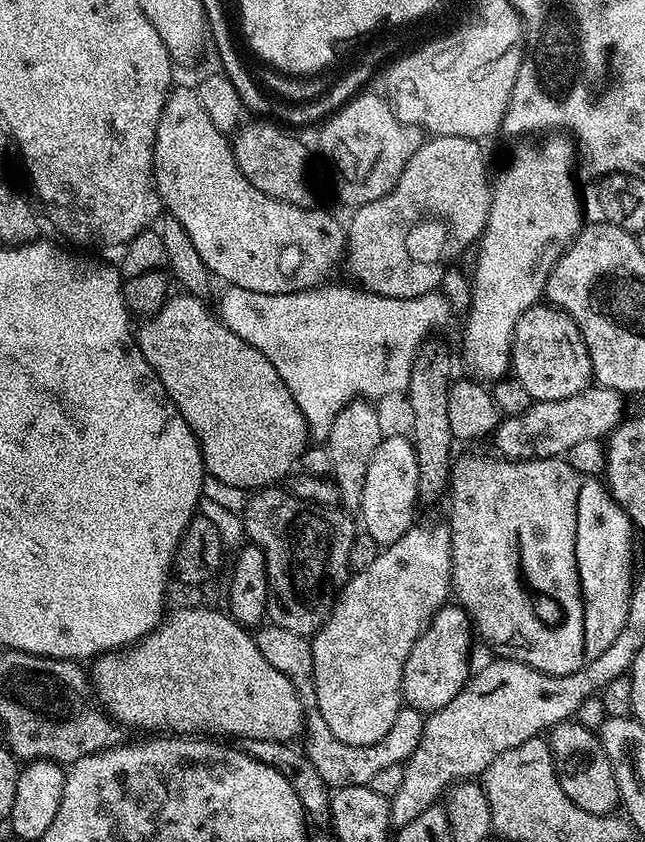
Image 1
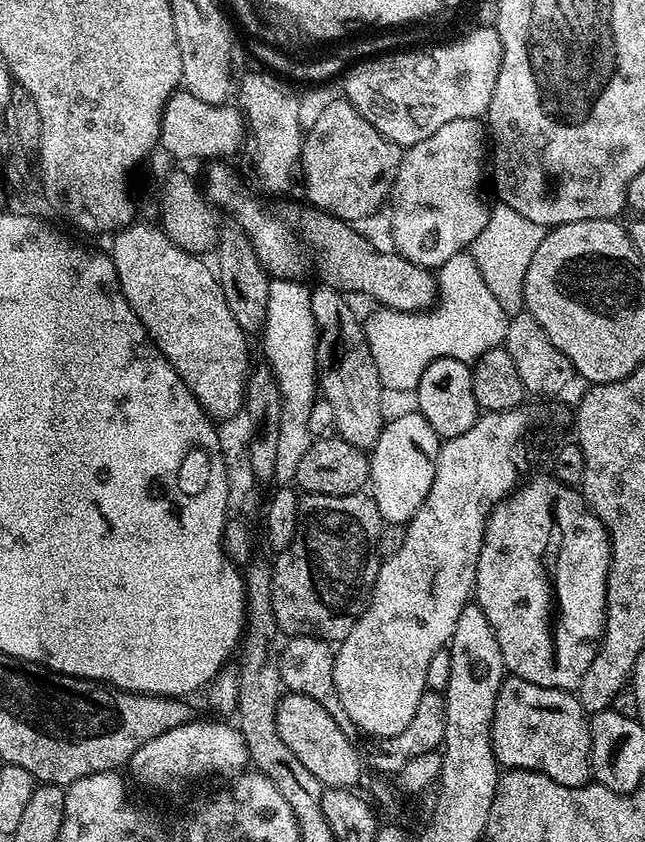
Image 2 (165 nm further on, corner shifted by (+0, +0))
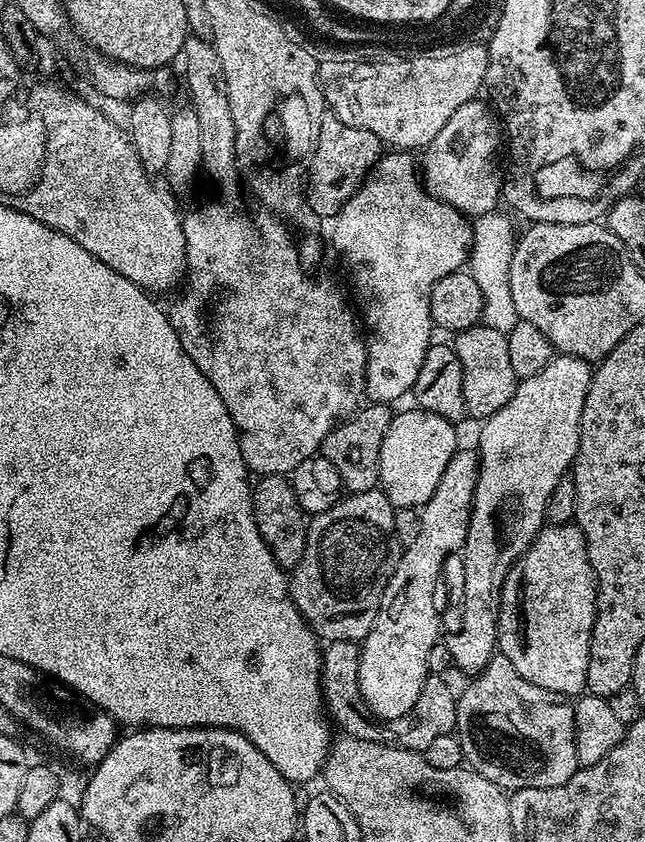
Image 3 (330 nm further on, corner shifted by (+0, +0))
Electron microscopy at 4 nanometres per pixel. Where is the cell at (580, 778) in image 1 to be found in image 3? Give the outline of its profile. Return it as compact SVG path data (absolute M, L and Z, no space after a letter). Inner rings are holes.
M494 654L488 665L471 677L472 680L459 693L456 701L455 735L460 738L464 764L490 778L499 788L549 788L562 786L578 771L576 763L576 727L574 726L573 701L567 696L542 690L534 682L526 682L514 670L510 658Z

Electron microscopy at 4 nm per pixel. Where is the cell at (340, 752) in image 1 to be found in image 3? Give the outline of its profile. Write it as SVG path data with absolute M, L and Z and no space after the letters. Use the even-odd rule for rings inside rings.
M334 640L323 649L320 661L322 700L330 713L331 723L335 727L337 724L343 735L423 754L430 742L455 729L458 696L455 691L452 693L452 688L444 681L443 675L429 675L428 681L422 686L422 694L418 694L418 702L402 718L382 720L373 716L362 698L360 679L356 677L357 663L358 644L355 640Z

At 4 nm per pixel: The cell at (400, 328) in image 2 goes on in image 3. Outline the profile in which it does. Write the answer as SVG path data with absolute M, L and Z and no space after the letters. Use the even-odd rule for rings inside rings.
M503 211L487 212L475 217L472 224L472 250L468 253L467 271L472 273L478 290L482 290L484 299L483 323L494 330L508 333L518 319L514 310L514 298L510 295L510 258L516 249L516 229L512 226L513 217L503 216Z

